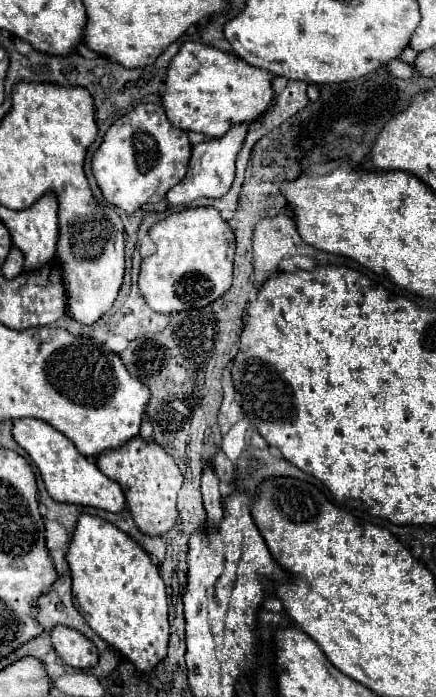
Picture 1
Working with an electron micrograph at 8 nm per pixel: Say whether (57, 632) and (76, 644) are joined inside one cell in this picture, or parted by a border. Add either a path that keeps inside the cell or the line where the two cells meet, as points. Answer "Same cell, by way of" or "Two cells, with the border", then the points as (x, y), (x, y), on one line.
Same cell, by way of (73, 651)

